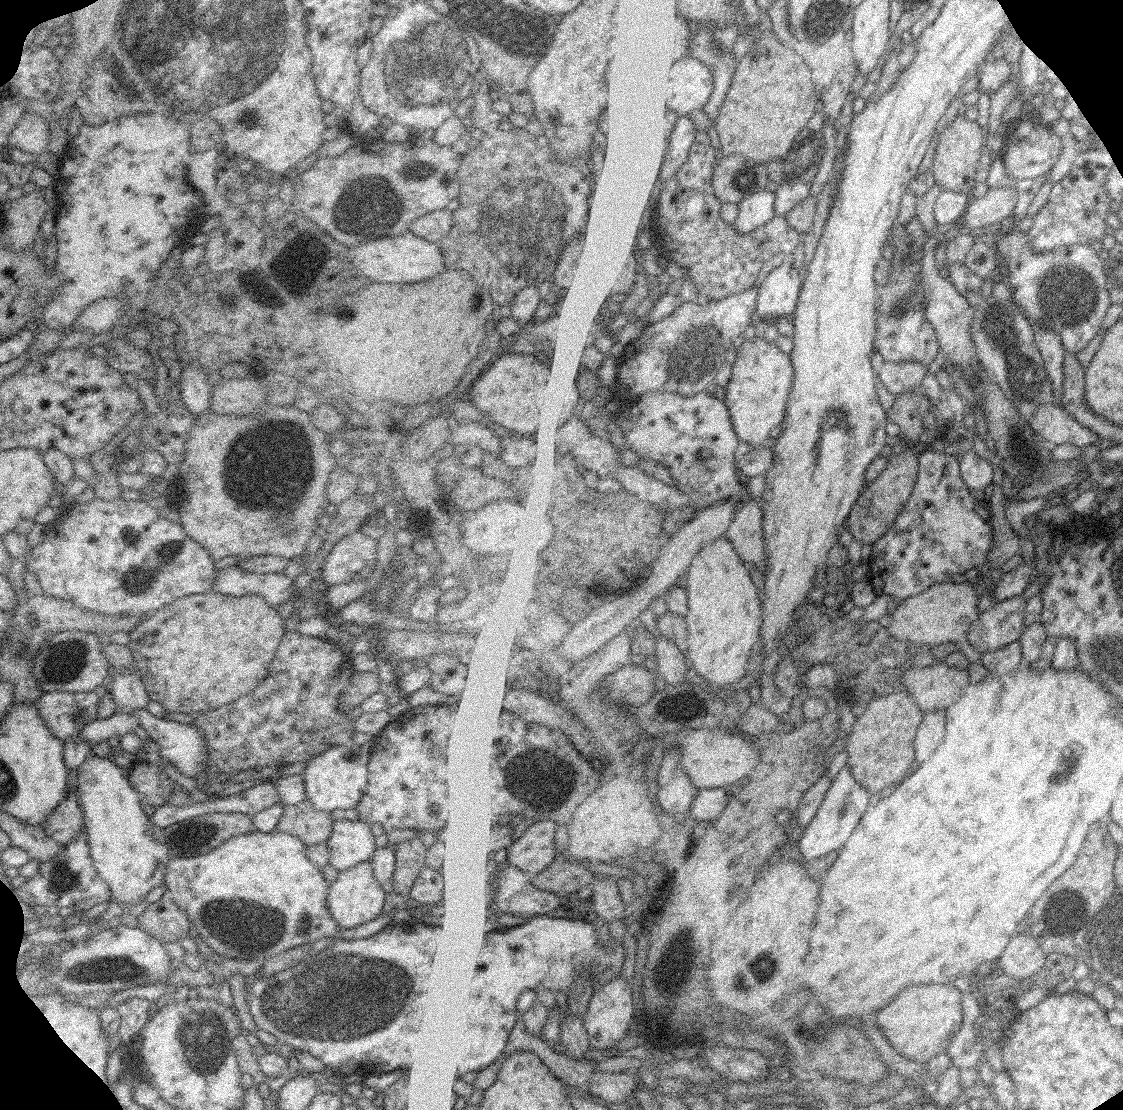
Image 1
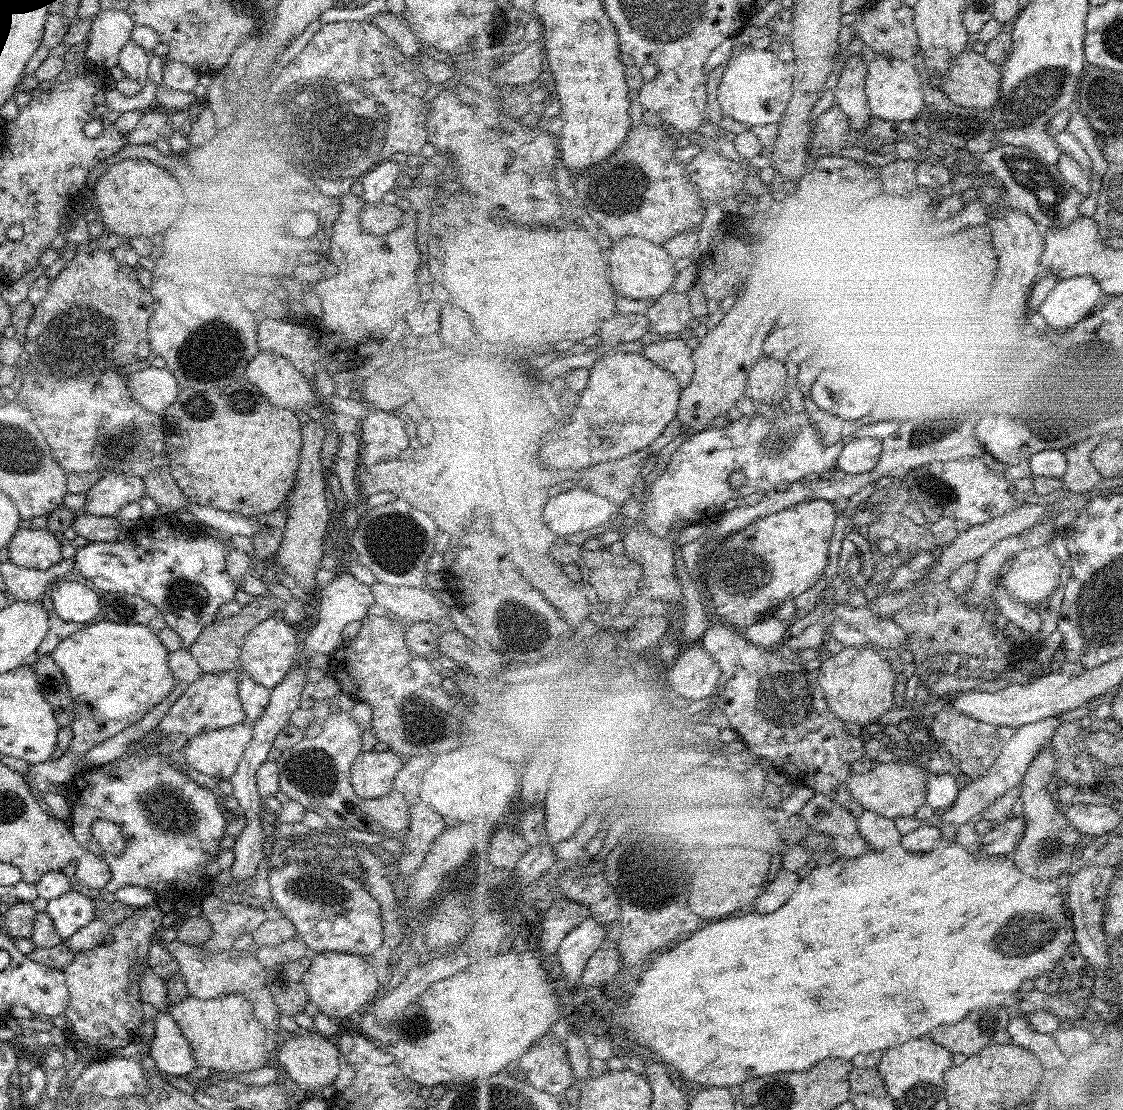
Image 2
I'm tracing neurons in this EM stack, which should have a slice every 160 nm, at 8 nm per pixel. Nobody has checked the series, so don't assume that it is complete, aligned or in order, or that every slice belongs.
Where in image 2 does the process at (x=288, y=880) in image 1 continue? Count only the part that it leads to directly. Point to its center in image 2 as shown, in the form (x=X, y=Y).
(x=115, y=673)

